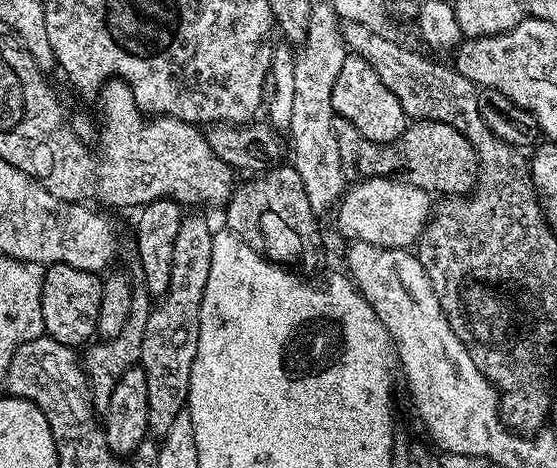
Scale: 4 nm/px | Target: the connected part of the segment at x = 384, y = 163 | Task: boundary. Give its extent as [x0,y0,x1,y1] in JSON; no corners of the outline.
[333,116,479,195]

